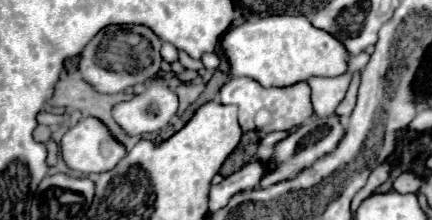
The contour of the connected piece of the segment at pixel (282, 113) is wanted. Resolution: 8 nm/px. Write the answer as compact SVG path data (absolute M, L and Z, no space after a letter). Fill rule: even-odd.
M232 78L228 80L220 90L220 102L236 102L240 112L238 120L244 132L276 132L276 130L290 130L302 124L302 120L308 120L314 110L310 104L310 86L306 82L298 82L288 88L262 88L256 80L250 78ZM258 120L258 124L256 124Z

